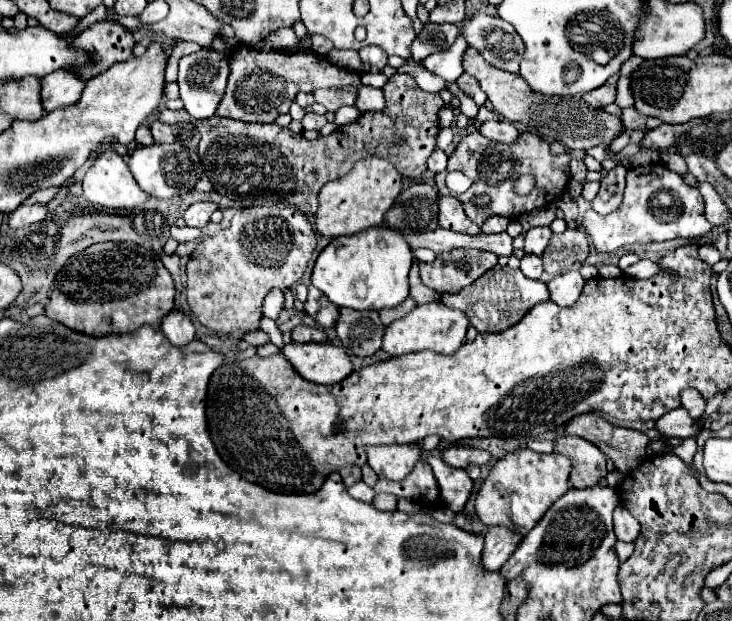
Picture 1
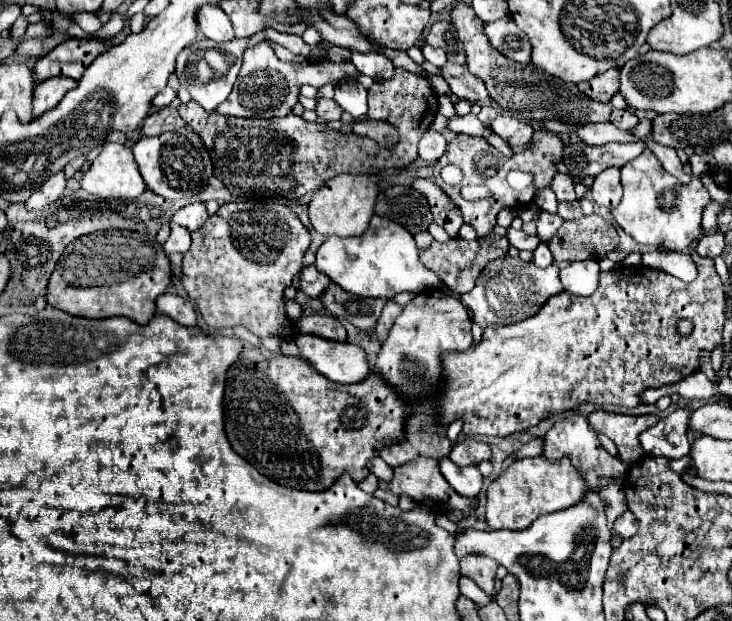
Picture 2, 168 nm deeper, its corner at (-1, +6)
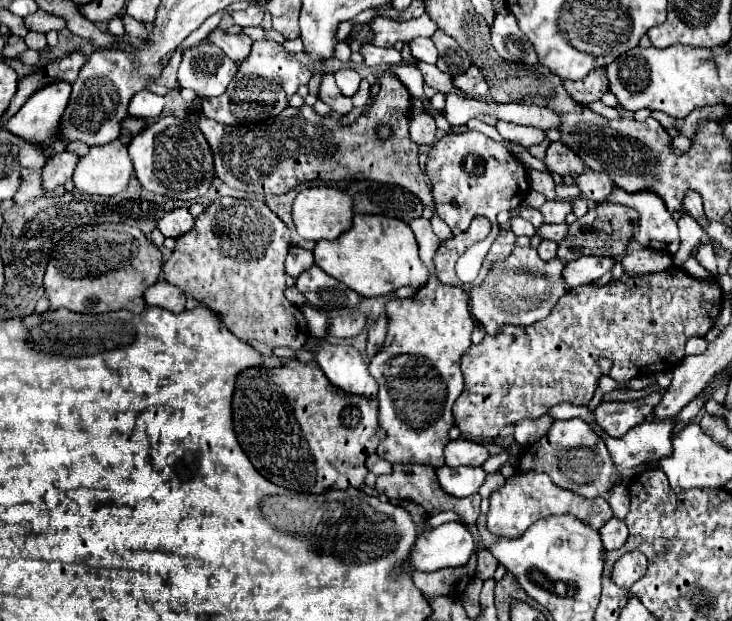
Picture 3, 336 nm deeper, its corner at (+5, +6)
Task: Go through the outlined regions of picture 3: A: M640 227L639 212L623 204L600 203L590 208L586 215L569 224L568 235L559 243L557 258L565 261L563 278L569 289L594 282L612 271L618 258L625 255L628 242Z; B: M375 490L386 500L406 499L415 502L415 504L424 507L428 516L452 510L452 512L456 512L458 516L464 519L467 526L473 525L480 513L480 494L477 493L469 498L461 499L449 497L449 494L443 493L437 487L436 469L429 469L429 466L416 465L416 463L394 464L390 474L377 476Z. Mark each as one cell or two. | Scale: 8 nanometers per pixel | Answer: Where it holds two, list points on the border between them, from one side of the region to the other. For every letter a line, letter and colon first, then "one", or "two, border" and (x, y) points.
A: two, border (617, 258), (615, 256), (591, 255), (577, 257), (565, 263)
B: one

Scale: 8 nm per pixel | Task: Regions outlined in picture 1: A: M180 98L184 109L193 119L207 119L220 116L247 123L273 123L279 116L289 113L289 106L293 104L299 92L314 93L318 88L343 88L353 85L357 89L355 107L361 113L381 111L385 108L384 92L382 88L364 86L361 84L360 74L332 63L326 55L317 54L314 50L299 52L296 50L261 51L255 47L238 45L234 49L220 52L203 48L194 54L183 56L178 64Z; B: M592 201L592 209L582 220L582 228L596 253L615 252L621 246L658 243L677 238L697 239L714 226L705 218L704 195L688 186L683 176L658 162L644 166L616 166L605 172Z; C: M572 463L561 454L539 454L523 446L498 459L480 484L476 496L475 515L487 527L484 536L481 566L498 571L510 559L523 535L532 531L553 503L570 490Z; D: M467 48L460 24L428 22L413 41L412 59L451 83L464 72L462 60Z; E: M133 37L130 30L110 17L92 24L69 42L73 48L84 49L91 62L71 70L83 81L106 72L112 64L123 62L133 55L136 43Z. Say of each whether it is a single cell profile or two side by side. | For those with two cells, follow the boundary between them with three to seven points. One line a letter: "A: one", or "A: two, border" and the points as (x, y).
A: two, border (231, 50), (229, 52), (228, 78), (216, 108), (216, 114)
B: two, border (628, 168), (625, 175), (622, 199), (618, 208), (604, 215), (600, 215), (591, 209)
C: two, border (487, 528), (492, 525), (502, 525), (522, 535)
D: two, border (460, 32), (448, 48), (434, 51), (422, 62)
E: one

